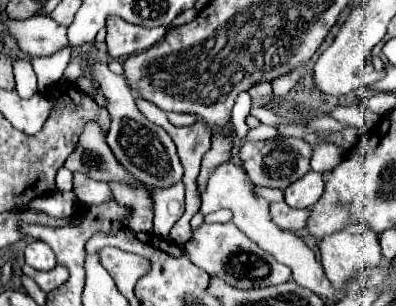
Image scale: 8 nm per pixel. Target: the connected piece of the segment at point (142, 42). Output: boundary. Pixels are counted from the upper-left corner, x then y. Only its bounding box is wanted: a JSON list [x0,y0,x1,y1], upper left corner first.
[106,17,168,57]

